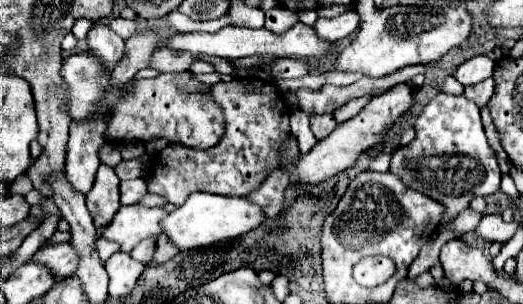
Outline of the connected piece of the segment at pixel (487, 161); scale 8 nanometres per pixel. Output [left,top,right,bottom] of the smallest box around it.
[390,94,500,228]

